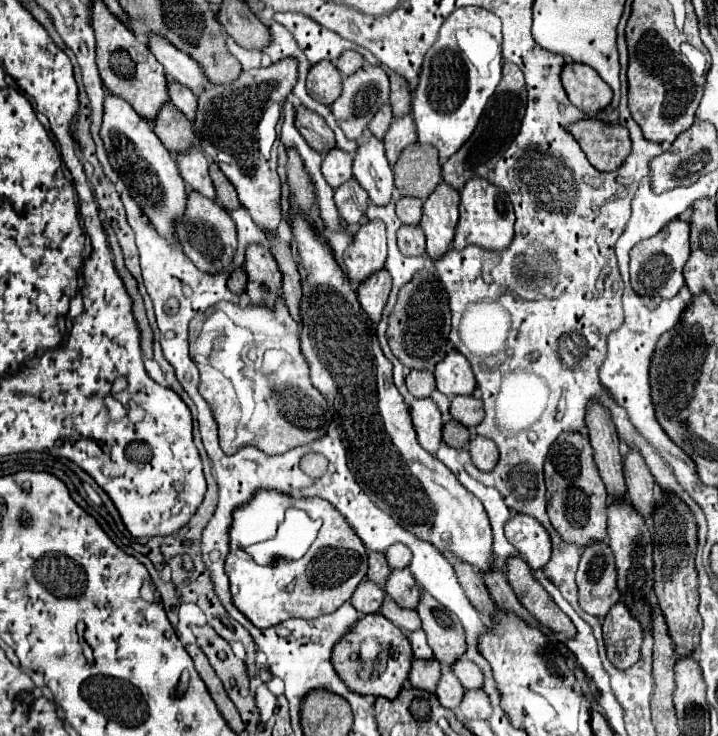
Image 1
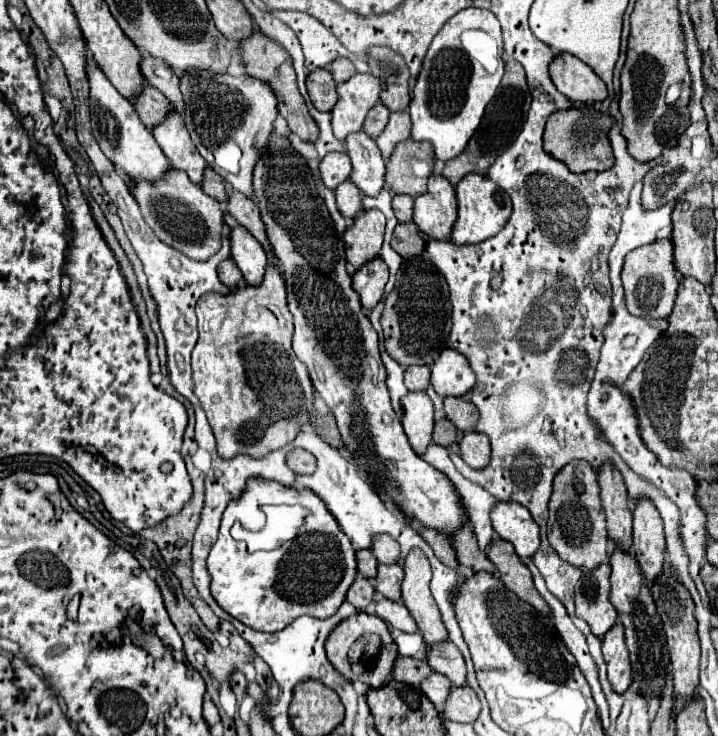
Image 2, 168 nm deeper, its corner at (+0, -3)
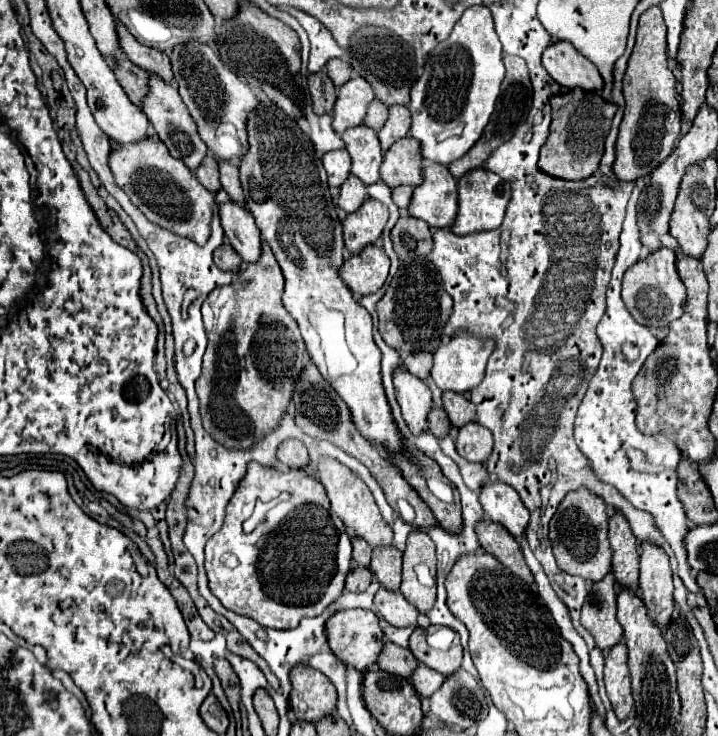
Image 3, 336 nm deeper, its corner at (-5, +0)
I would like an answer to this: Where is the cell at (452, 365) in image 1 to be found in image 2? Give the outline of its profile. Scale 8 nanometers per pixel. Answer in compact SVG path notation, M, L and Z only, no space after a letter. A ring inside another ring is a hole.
M444 349L432 367L432 387L440 397L462 397L474 387L474 381L474 371L470 369L468 359L456 349Z

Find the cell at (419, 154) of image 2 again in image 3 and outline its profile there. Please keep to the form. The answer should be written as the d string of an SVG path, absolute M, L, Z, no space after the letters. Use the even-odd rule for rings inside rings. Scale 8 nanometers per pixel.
M411 136L397 140L387 154L383 156L381 164L381 180L389 188L397 188L401 184L419 186L421 184L421 154L419 142Z

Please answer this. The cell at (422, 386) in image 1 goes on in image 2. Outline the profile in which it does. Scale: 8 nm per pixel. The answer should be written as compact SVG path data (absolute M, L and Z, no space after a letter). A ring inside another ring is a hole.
M408 367L404 385L410 391L426 391L430 387L430 369L428 367Z

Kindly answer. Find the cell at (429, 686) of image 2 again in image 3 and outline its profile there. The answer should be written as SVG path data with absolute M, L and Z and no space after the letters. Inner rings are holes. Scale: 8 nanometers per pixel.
M419 664L419 666L413 670L413 674L411 674L413 688L415 688L417 694L423 696L423 698L429 698L429 694L433 694L433 690L437 690L437 686L441 686L443 680L445 680L445 678L443 678L439 672L435 672L435 670L431 670L431 668L423 666L423 664Z

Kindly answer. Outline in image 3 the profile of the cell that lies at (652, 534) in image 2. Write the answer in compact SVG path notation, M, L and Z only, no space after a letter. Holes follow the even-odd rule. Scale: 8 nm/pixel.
M643 542L639 572L639 590L649 610L649 618L659 626L659 630L665 630L671 624L675 610L669 558L661 548Z

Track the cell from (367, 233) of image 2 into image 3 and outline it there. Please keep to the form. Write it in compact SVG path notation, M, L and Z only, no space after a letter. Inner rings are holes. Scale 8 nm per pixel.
M365 200L355 212L347 214L343 224L345 248L351 254L359 254L367 244L375 244L385 228L389 210L377 200Z

